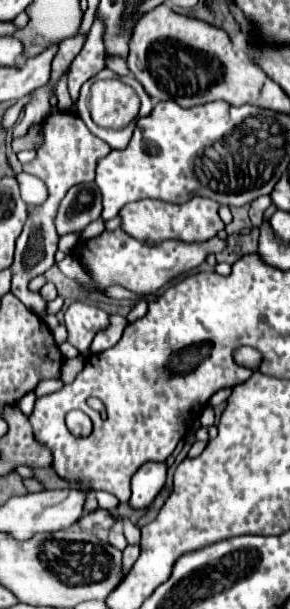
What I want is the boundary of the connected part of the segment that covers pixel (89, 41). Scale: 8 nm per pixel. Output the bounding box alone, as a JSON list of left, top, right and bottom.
[68,20,104,102]

